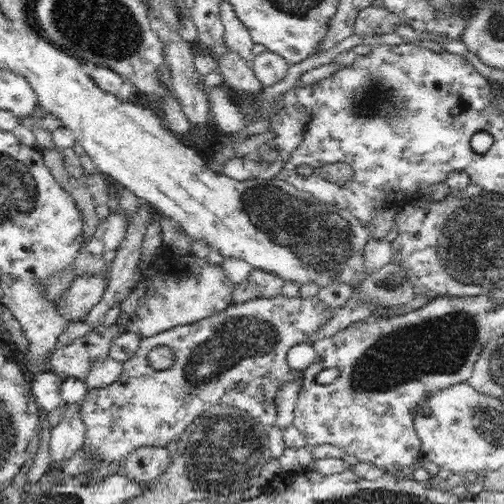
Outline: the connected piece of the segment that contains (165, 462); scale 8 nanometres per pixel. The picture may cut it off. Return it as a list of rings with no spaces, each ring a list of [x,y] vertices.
[[[159,444],[136,446],[126,454],[123,473],[145,485],[169,467],[171,456],[168,446]]]

